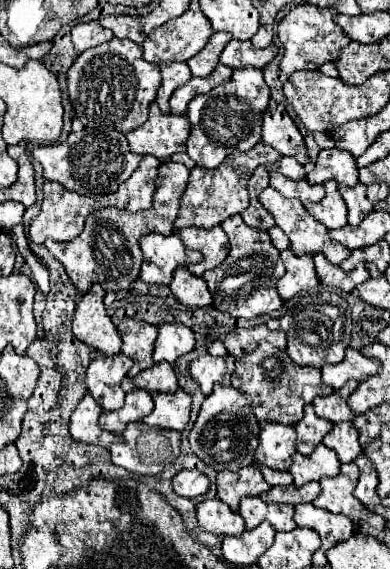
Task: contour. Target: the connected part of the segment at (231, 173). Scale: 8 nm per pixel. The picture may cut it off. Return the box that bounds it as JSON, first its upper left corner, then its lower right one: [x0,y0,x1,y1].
[174,141,280,229]

